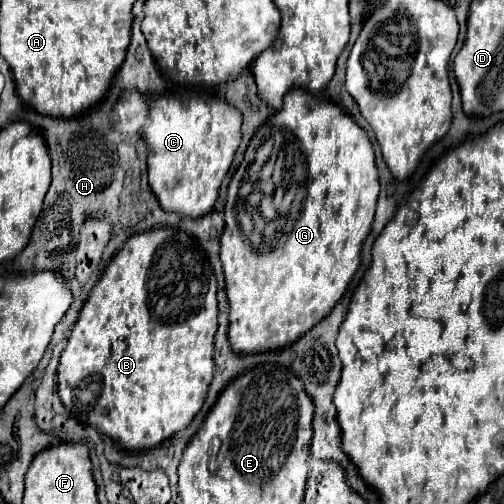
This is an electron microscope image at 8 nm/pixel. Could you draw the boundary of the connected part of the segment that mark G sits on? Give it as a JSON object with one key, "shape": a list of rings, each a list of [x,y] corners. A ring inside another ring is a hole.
{"shape":[[[290,90],[284,108],[258,130],[252,142],[260,142],[260,148],[254,154],[246,150],[244,164],[232,178],[238,194],[234,198],[234,190],[228,190],[232,198],[226,200],[226,226],[220,238],[230,300],[228,334],[236,354],[290,346],[330,314],[360,266],[362,244],[372,230],[380,192],[376,156],[366,132],[338,104],[314,100],[308,92]],[[258,156],[286,156],[284,232],[240,230],[240,200],[248,200],[244,178]]]}

